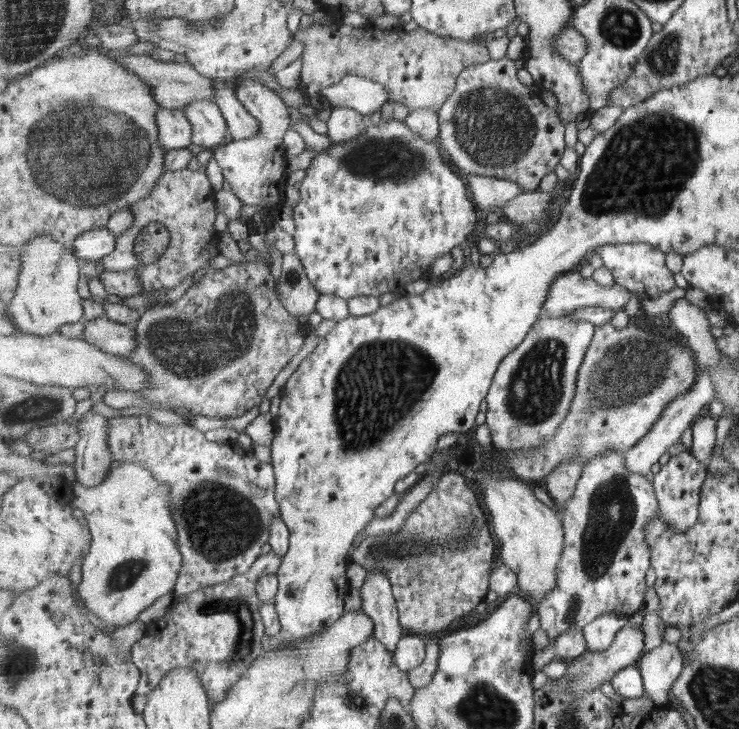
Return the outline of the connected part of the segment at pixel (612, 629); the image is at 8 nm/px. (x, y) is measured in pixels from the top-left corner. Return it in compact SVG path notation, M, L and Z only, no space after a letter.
M605 613L596 618L595 621L583 628L588 651L609 651L615 637L627 624L627 617L624 614Z

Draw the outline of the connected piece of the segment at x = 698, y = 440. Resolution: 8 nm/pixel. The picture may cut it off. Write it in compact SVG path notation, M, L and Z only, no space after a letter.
M704 413L692 425L693 443L691 452L706 466L717 442L717 419Z

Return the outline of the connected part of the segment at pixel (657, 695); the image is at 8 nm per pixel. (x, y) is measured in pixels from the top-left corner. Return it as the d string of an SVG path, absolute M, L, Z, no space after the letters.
M663 642L644 654L638 667L644 676L646 695L652 698L655 707L667 707L673 683L680 677L684 666L684 656L677 643Z

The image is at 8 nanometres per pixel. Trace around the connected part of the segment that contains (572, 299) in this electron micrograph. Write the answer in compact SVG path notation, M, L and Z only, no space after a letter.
M575 269L566 271L566 273L562 274L550 287L552 290L550 290L545 307L543 307L542 319L551 318L559 320L561 318L568 318L577 308L585 307L606 307L617 314L617 312L624 310L625 306L631 302L631 298L634 297L634 294L637 293L617 283L610 287L601 286L593 278L583 278L579 270Z

